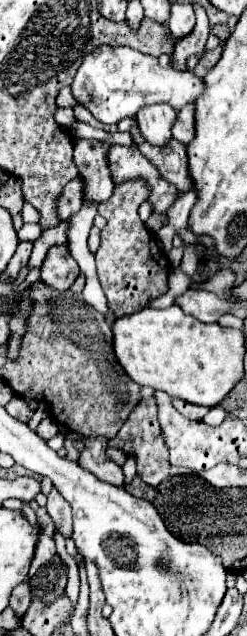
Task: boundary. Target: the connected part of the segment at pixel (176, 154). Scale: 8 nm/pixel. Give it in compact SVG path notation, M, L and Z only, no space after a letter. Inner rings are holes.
M137 128L131 130L133 134L133 140L141 151L143 156L149 158L149 162L153 162L157 166L157 170L161 172L161 176L171 182L173 186L177 186L181 192L187 192L187 190L193 190L193 180L189 176L189 166L187 166L187 150L185 150L185 144L181 142L175 142L175 138L171 138L171 146L165 148L157 148L151 146L144 138L139 134Z

